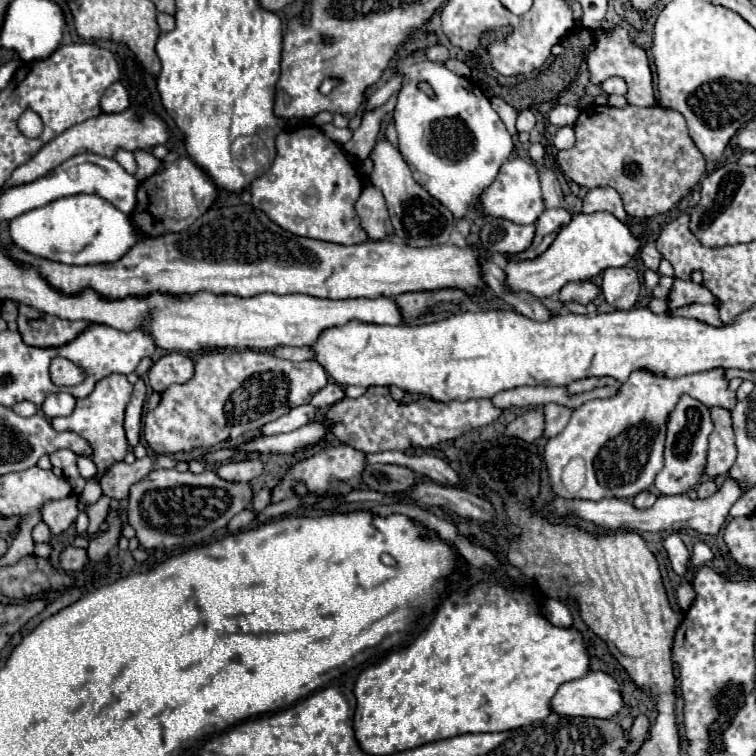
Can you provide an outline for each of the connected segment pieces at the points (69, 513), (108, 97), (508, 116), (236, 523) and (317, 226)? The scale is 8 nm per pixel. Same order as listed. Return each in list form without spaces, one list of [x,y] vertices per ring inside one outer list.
[[[68,495],[66,499],[46,503],[42,509],[42,519],[50,527],[52,536],[55,536],[68,529],[70,523],[74,523],[74,519],[78,517],[78,513],[80,511],[76,507],[76,495]]]
[[[114,83],[112,87],[106,89],[106,93],[100,99],[100,109],[102,113],[122,113],[128,109],[128,93],[122,87],[122,83]]]
[[[492,97],[492,99],[490,99],[490,103],[492,103],[492,109],[494,109],[494,111],[500,115],[500,119],[504,121],[506,129],[516,137],[516,135],[518,135],[518,131],[516,131],[514,123],[516,123],[518,113],[514,111],[514,107],[510,107],[508,103],[504,103],[504,101],[502,101],[502,99],[498,99],[498,97]]]
[[[245,509],[236,516],[234,516],[229,524],[227,529],[229,533],[236,533],[241,529],[245,529],[250,526],[251,522],[255,519],[255,514],[253,511]]]
[[[318,127],[290,129],[276,137],[276,161],[270,171],[252,185],[252,205],[264,211],[278,227],[300,237],[356,245],[368,241],[360,231],[354,203],[362,191],[358,169],[346,159],[342,147],[326,137]]]

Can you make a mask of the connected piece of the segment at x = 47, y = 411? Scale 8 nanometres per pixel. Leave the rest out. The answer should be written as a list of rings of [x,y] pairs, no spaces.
[[[52,393],[42,403],[42,411],[46,417],[68,417],[76,407],[76,399],[70,393]]]

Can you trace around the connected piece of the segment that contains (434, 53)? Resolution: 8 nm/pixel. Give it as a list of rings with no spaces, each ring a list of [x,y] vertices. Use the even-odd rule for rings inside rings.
[[[436,44],[428,48],[426,56],[435,62],[445,62],[449,59],[449,51],[445,46]]]

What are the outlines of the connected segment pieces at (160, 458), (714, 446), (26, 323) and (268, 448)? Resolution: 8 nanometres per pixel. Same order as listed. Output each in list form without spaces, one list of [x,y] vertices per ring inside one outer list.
[[[150,455],[144,459],[136,459],[134,465],[128,465],[124,461],[114,463],[102,477],[102,491],[104,495],[112,499],[126,499],[128,491],[134,483],[144,479],[150,471],[160,467],[174,467],[176,461],[168,455]]]
[[[710,409],[714,431],[710,435],[710,447],[708,447],[708,463],[706,473],[712,477],[726,475],[736,461],[736,441],[732,431],[730,413],[724,409]]]
[[[18,305],[18,331],[24,343],[32,347],[58,347],[72,341],[88,321],[62,321],[52,315],[44,315],[28,305]]]
[[[316,421],[308,423],[292,433],[280,433],[272,437],[256,437],[254,441],[248,441],[242,445],[246,451],[256,451],[256,453],[294,453],[304,449],[306,445],[318,443],[326,433],[326,425]]]

